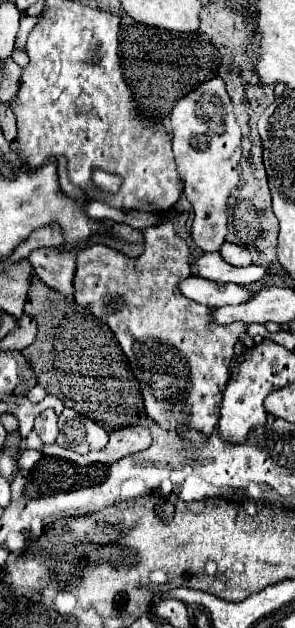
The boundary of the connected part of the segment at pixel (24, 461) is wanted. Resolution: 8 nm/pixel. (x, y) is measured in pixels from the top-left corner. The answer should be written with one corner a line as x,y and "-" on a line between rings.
24,449
22,455
20,455
20,459
18,459
18,465
22,469
32,469
38,463
40,457
42,457
40,451
36,451
36,449

